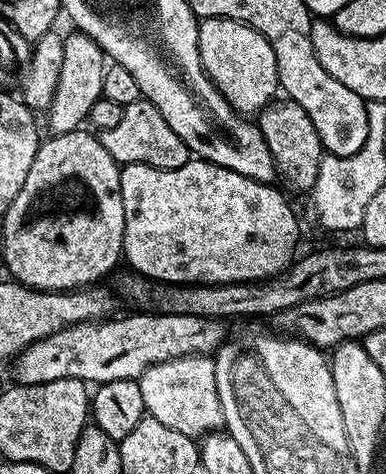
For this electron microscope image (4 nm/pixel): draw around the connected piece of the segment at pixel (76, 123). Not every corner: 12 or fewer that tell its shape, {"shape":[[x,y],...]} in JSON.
{"shape":[[87,34],[63,39],[45,117],[52,135],[87,122],[103,97],[105,55]]}

